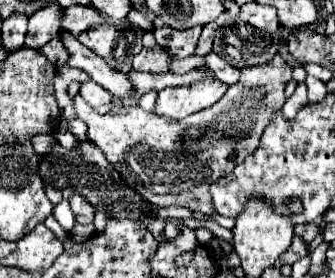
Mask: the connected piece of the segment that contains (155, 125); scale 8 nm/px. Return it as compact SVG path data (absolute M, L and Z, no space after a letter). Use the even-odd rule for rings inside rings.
M276 53L270 63L244 67L240 81L230 85L218 103L186 119L162 119L142 107L128 107L128 111L120 115L100 115L92 111L80 95L74 99L74 111L76 117L88 125L86 139L104 153L128 187L138 191L144 199L148 195L180 195L184 207L214 213L208 189L210 183L230 173L258 149L264 127L286 101L284 87L290 79L292 67ZM198 149L214 149L214 173L208 165L198 161Z

